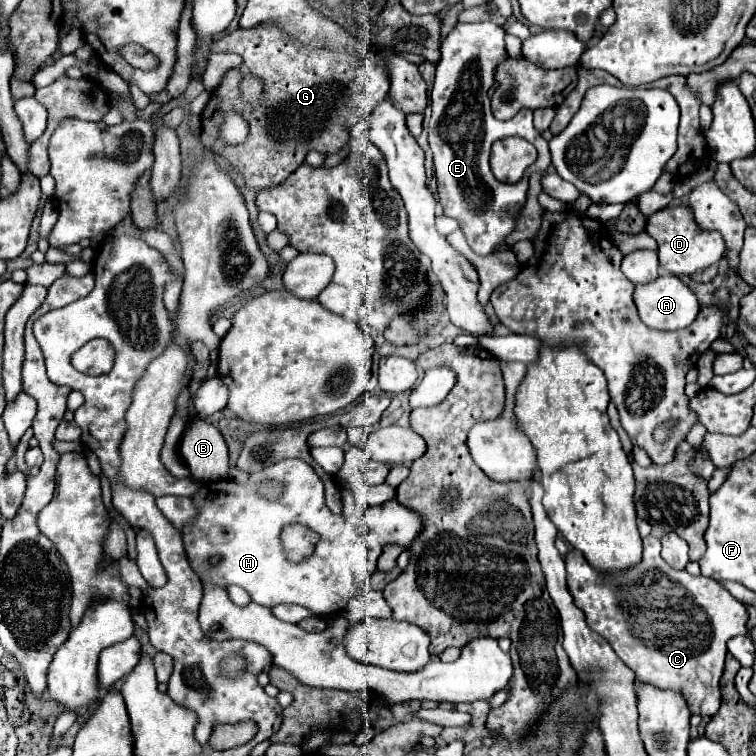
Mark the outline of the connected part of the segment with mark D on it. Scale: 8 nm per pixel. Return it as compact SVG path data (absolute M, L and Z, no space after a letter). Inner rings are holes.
M682 199L680 203L672 203L672 205L656 211L654 215L650 215L646 233L650 237L654 237L658 243L660 269L664 269L672 275L690 275L690 273L696 273L710 265L716 265L726 251L724 239L718 231L704 231L696 225L692 209L686 199Z

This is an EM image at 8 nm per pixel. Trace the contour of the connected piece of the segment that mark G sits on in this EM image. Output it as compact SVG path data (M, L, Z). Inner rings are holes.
M258 25L256 29L236 29L230 35L212 43L214 51L220 53L238 53L244 57L244 63L236 69L224 73L220 85L212 91L210 101L202 111L201 143L214 153L222 155L234 169L238 169L246 181L248 189L262 191L280 185L290 173L294 173L306 159L308 151L318 151L322 155L332 155L340 151L348 143L350 129L358 123L358 119L368 117L372 109L388 97L388 73L384 73L384 65L376 69L376 65L364 65L364 61L356 61L356 57L346 57L346 53L324 53L324 49L304 49L304 45L296 45L296 41L288 41L276 25ZM242 77L256 77L264 85L262 101L258 105L248 105L240 93ZM226 109L236 109L250 123L250 135L244 145L226 147L218 139L218 131Z

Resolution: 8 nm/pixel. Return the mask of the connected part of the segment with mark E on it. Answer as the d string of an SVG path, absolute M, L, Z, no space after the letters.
M456 23L454 29L446 35L442 43L442 59L436 67L436 79L430 93L430 107L432 117L428 125L428 143L434 153L434 175L438 181L438 197L444 207L446 217L454 217L460 223L460 229L466 237L466 243L476 255L490 255L494 253L502 241L514 231L516 217L520 215L526 197L528 197L528 177L520 181L520 185L504 185L500 183L488 165L490 147L494 141L518 135L526 141L530 141L538 149L538 161L536 161L536 173L544 173L550 165L550 151L548 143L542 139L542 135L532 125L532 111L524 109L510 121L498 121L490 113L490 97L488 91L494 83L494 67L504 59L506 47L504 47L504 29L498 25L478 25L478 23Z

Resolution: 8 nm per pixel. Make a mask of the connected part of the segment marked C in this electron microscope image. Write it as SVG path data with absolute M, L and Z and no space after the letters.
M648 535L644 539L644 557L640 565L618 573L618 579L596 573L584 559L584 555L572 549L566 555L566 579L574 603L584 611L590 629L600 633L612 645L616 655L636 673L638 681L650 683L660 689L680 691L690 707L690 713L694 715L712 717L720 709L720 677L728 653L726 641L734 635L748 633L748 613L744 603L732 597L714 579L702 575L692 577L690 573L676 571L668 563L664 563L664 559L660 557L660 539L654 535Z

